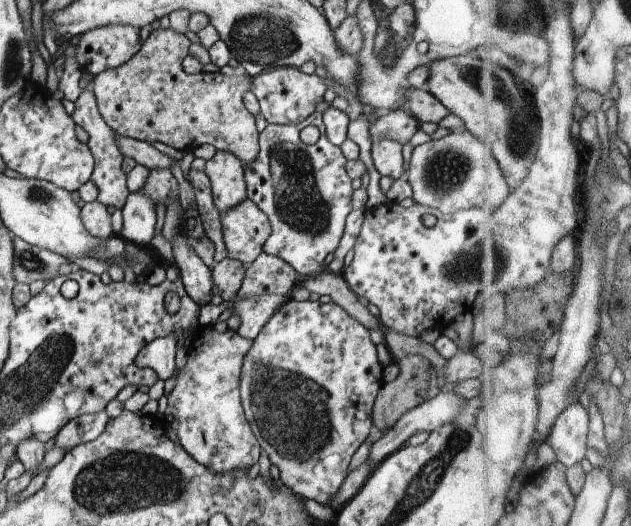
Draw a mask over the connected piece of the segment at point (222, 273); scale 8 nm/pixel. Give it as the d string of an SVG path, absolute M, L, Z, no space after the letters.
M227 256L214 264L211 267L211 272L214 280L212 295L220 294L223 300L230 300L242 288L246 268L240 260Z

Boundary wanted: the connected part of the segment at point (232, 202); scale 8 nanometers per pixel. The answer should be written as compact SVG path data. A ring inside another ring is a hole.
M216 150L214 156L205 161L204 172L210 179L214 206L220 213L228 212L247 197L243 162L232 152Z

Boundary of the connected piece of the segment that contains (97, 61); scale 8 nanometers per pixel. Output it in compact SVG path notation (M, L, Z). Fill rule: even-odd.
M103 26L83 34L75 48L80 68L95 77L128 62L141 46L139 29L134 26Z

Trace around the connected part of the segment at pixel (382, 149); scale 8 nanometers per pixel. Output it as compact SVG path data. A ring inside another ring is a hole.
M374 139L371 144L371 158L376 171L392 179L400 179L404 164L403 145L391 139Z

